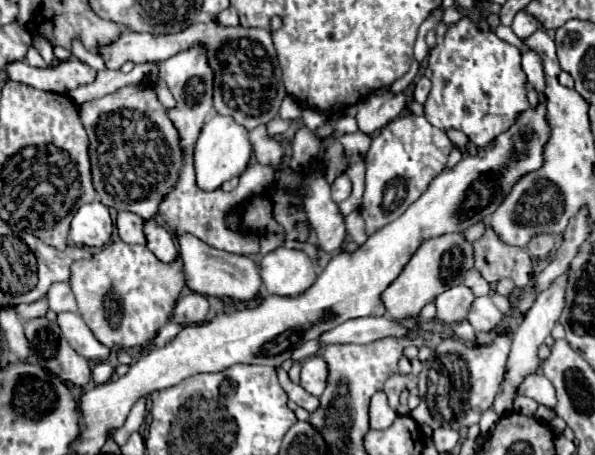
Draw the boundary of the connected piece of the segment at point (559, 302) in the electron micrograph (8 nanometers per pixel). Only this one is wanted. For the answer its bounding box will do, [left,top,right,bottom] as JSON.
[492,276,564,416]

